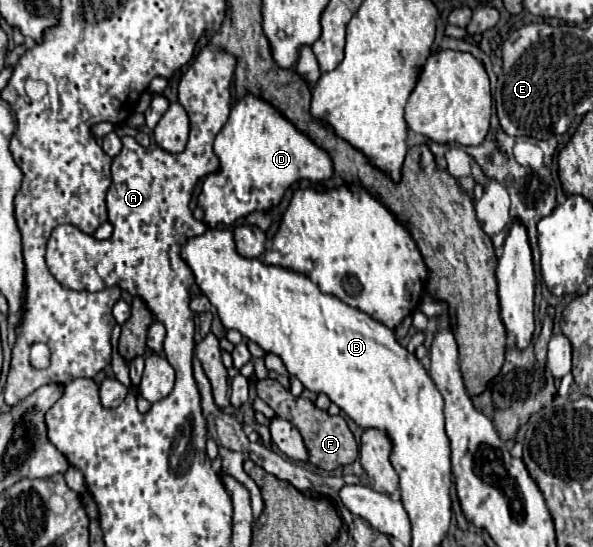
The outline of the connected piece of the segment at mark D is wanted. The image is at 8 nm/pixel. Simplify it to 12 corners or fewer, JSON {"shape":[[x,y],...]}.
{"shape":[[244,96],[198,196],[208,226],[270,210],[332,160]]}

